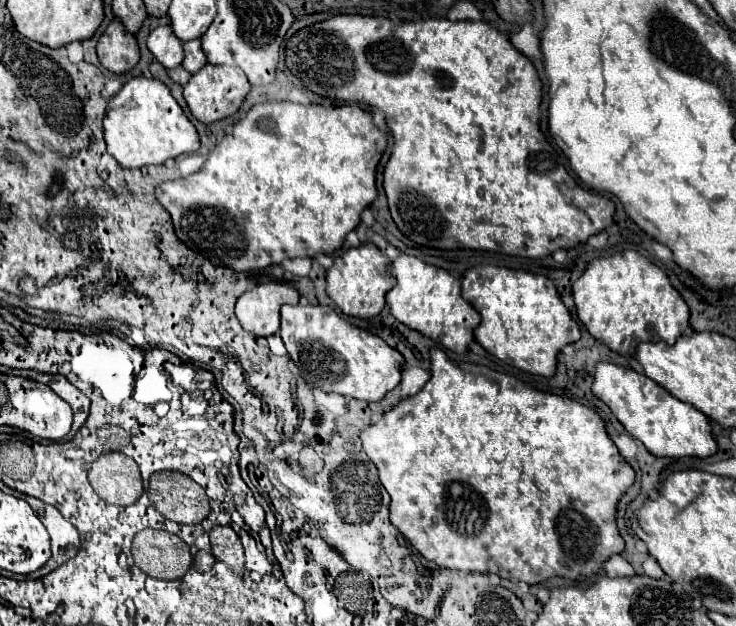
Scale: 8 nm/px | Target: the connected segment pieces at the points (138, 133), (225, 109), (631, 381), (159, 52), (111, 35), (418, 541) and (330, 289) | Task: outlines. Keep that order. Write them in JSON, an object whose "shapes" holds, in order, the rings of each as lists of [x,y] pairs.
{"shapes":[[[[129,78],[123,88],[107,102],[103,128],[107,152],[123,168],[163,164],[167,158],[177,158],[179,154],[199,150],[199,136],[195,126],[183,114],[169,88],[155,78]]],[[[205,64],[199,72],[191,74],[191,80],[183,88],[183,96],[187,100],[187,106],[189,106],[191,114],[199,122],[211,124],[211,122],[217,122],[217,120],[223,120],[223,118],[235,114],[239,110],[241,102],[245,100],[249,88],[251,88],[249,80],[245,78],[245,74],[237,66]]],[[[597,362],[593,378],[595,378],[593,394],[611,408],[611,412],[625,426],[625,430],[633,438],[641,440],[651,454],[673,456],[673,458],[683,456],[707,458],[715,454],[717,444],[711,436],[707,416],[699,412],[695,406],[685,404],[675,396],[671,396],[663,386],[659,386],[651,378],[611,362]]],[[[157,26],[147,38],[147,48],[165,66],[177,68],[183,60],[183,42],[173,34],[171,26]]],[[[113,20],[97,42],[99,62],[115,74],[131,70],[139,62],[139,46],[131,32],[119,20]]],[[[431,348],[431,378],[429,382],[409,398],[403,398],[397,406],[393,406],[385,416],[361,432],[363,450],[367,452],[369,460],[379,470],[379,480],[391,496],[391,522],[399,528],[399,532],[411,542],[411,546],[425,556],[429,562],[435,562],[441,568],[461,570],[461,572],[495,572],[501,578],[513,582],[527,582],[539,584],[551,576],[565,576],[565,578],[589,578],[593,572],[599,572],[603,562],[619,554],[625,548],[623,538],[619,536],[615,524],[615,508],[621,494],[633,484],[635,472],[633,468],[621,458],[617,446],[605,432],[605,422],[599,418],[595,410],[583,406],[571,398],[539,392],[525,382],[495,372],[487,366],[477,366],[469,362],[453,362],[447,354],[439,348]]],[[[361,244],[349,248],[345,254],[335,256],[333,266],[327,270],[327,294],[347,316],[373,318],[385,306],[385,294],[393,286],[393,278],[387,272],[389,258],[379,252],[375,244]]]]}

